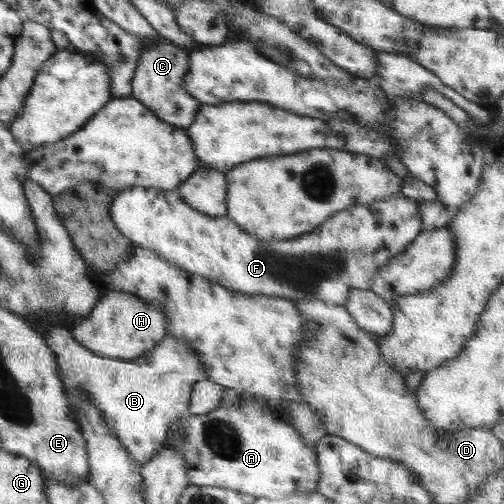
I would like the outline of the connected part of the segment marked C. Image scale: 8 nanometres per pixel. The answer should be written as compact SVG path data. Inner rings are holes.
M164 39L156 43L144 43L132 77L131 92L132 97L146 105L159 119L185 129L194 122L196 112L202 106L202 102L184 89L184 78L188 76L191 68L189 54L188 50Z

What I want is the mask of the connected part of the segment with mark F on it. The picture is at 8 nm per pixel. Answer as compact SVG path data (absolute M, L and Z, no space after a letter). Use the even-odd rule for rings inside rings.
M129 187L119 191L110 206L110 217L116 228L135 245L158 253L164 260L188 273L198 274L214 285L224 286L232 292L281 296L292 300L317 298L324 302L344 305L351 289L370 288L374 273L388 264L397 254L423 231L419 202L406 195L359 205L341 210L328 217L311 233L291 239L258 240L246 233L228 215L214 217L189 206L177 189L166 191L156 188Z

